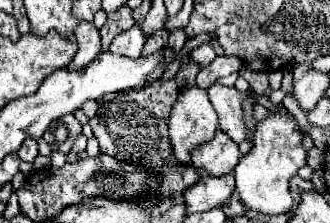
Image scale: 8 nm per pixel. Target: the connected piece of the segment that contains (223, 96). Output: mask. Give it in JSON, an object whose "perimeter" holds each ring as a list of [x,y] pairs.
{"perimeter":[[[214,83],[208,89],[210,101],[218,113],[218,127],[228,133],[228,137],[234,143],[244,143],[248,139],[246,133],[246,121],[244,121],[244,111],[242,111],[242,101],[248,97],[252,91],[240,93],[234,87],[224,87],[220,83]]]}

